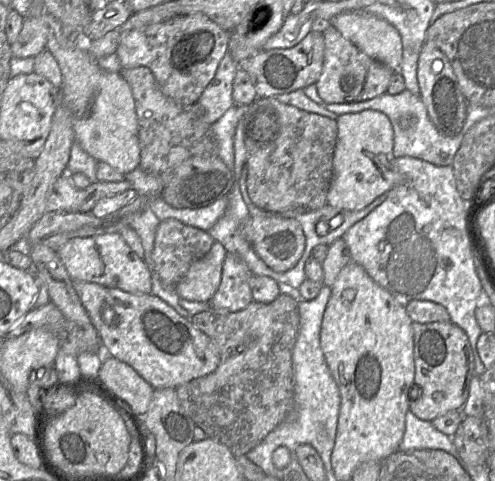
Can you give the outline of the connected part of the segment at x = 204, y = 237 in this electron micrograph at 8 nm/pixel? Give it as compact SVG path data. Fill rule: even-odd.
M176 219L161 220L156 230L152 262L153 270L158 274L162 285L175 287L190 266L210 251L214 242L205 230L186 225Z

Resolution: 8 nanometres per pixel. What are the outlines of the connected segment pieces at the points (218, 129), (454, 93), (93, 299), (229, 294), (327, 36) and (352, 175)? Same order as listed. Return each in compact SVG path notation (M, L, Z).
M234 104L212 124L212 132L217 140L218 155L232 171L234 171L235 163L234 135L247 109L246 105Z
M425 42L420 51L417 63L417 80L420 97L431 122L446 136L459 134L464 126L469 104L459 86L451 63L432 42Z
M77 280L73 287L98 332L105 354L133 367L154 389L176 389L218 367L216 344L158 296Z
M227 253L219 288L210 300L210 310L232 313L243 310L252 301L249 280L253 273L237 254Z
M332 26L323 32L323 37L323 68L315 85L324 103L357 103L386 93L393 70L364 54Z
M367 109L337 117L337 139L333 158L333 177L327 194L327 203L336 208L359 211L371 204L377 197L389 192L406 181L396 166L393 154L394 132L388 116L380 111Z

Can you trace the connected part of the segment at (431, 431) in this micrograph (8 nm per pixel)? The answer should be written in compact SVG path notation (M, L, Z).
M408 411L405 416L405 432L398 450L414 451L419 449L443 450L458 459L452 437L438 431L431 422L421 420Z

